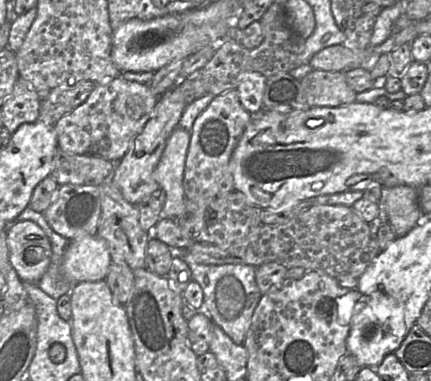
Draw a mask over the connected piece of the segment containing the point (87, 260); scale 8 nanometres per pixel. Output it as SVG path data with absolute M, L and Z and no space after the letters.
M97 235L69 240L62 274L72 285L106 280L112 261L107 243Z

